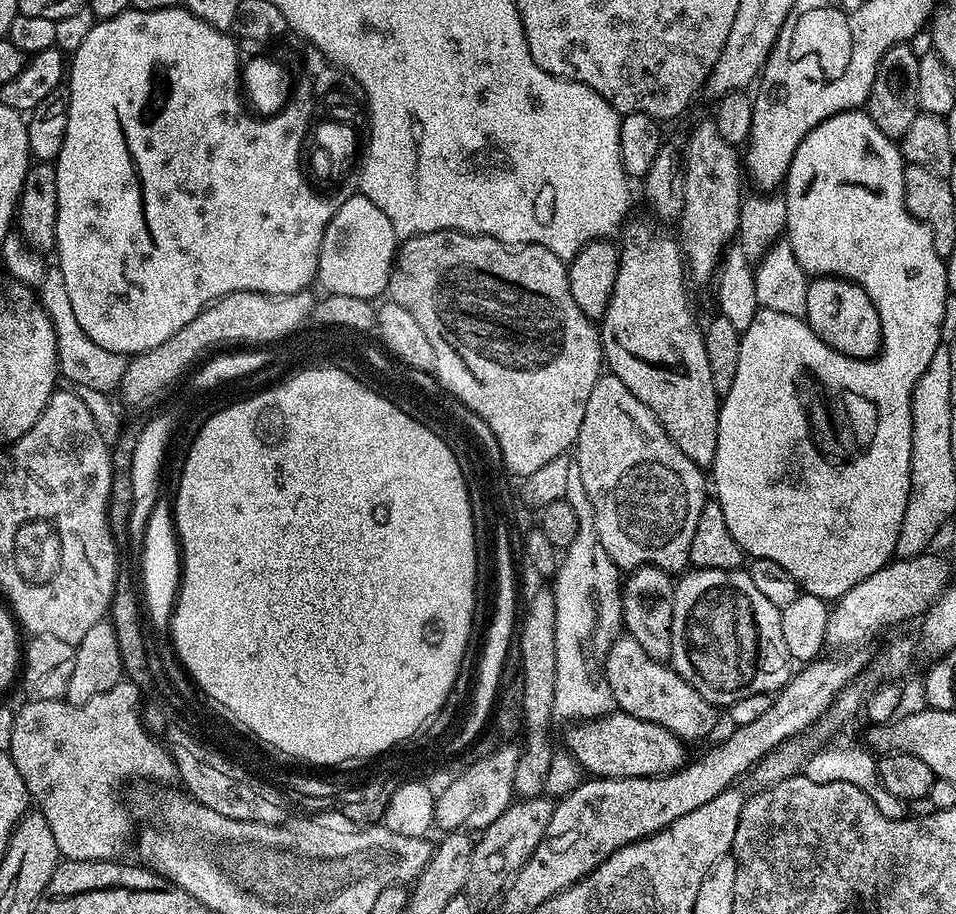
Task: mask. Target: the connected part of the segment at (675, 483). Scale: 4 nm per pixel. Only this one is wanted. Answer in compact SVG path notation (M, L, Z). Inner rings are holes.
M601 375L594 390L590 390L590 402L586 402L586 414L582 418L582 430L578 430L578 438L574 445L575 452L575 471L582 478L582 486L586 486L586 494L594 506L594 526L598 530L598 542L602 542L602 550L606 550L606 554L610 554L616 567L621 570L631 570L651 566L660 568L669 574L683 573L689 567L690 542L694 542L694 530L698 530L698 514L702 514L702 506L706 503L705 473L694 462L690 462L690 458L686 458L686 454L682 454L682 450L678 450L678 446L674 446L670 434L666 434L666 430L662 430L658 418L654 418L651 410L642 402L638 402L638 398L634 398L634 394L630 394L630 390L626 390L626 386L622 386L622 382L617 376Z

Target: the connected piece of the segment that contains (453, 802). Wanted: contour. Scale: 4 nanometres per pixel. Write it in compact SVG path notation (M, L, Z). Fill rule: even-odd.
M515 743L503 744L494 754L486 754L478 762L467 765L461 776L456 776L436 798L435 827L440 830L483 830L490 826L508 805L513 803L514 769L518 766L521 749Z

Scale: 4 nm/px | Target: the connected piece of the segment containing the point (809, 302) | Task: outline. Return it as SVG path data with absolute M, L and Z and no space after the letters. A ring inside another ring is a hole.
M818 276L809 279L806 290L806 310L803 319L808 325L838 354L870 360L880 351L882 326L878 318L878 310L870 302L866 290L858 286L853 280L842 280L839 276Z

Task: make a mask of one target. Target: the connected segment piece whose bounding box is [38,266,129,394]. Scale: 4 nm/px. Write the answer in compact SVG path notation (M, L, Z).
M52 266L45 271L44 281L38 285L40 305L46 310L50 322L54 326L54 338L58 346L59 375L69 380L69 385L90 386L91 389L100 390L107 394L117 391L122 378L128 369L129 357L118 354L114 350L102 350L98 342L94 342L78 326L78 317L66 291L66 281L63 280L59 267Z

